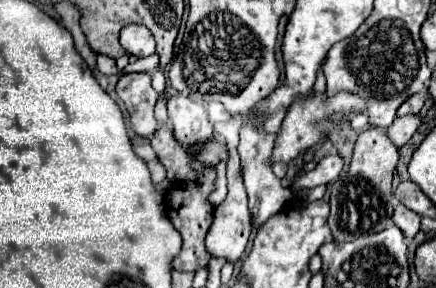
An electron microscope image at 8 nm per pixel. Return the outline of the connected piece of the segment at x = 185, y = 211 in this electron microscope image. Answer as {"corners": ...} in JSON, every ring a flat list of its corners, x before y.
{"corners":[[208,168,200,174,200,178,196,182,192,182,192,186,196,186,196,194,190,194,184,204,178,208,178,212,168,212,172,224,178,228,178,232,182,234,182,250,180,254,176,256,174,260,174,268,176,270,198,270,202,266,208,266,208,260,210,260,210,254,206,252,206,246,204,246,204,238,206,238,206,232,208,228,212,226,212,212,214,208,208,204,208,194,212,192,214,188,214,178,216,178,216,172,214,168]]}

